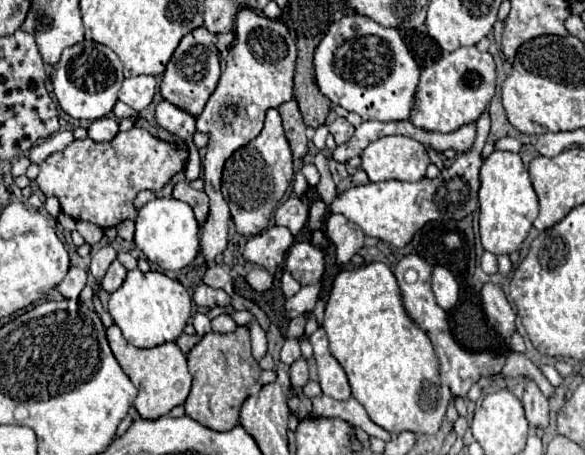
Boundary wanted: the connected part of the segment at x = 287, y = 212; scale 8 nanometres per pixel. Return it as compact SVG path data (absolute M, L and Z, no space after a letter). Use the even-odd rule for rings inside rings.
M291 197L277 207L275 225L283 225L293 235L297 235L303 229L307 217L309 217L309 207L299 197Z

